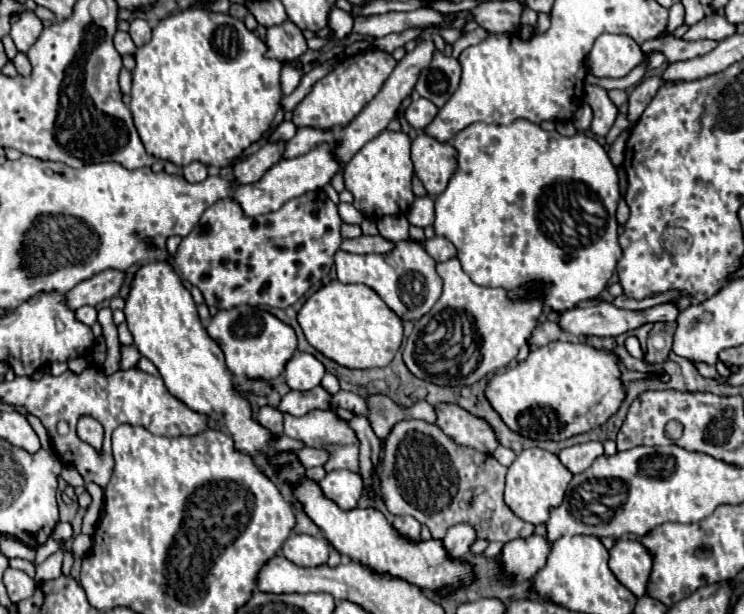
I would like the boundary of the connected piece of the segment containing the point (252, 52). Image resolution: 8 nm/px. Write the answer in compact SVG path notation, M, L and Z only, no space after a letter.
M192 8L162 18L152 30L150 42L136 50L136 68L132 72L130 112L146 152L176 166L202 162L220 168L236 160L244 148L270 128L284 96L280 88L282 64L266 58L266 50L266 42L230 14Z

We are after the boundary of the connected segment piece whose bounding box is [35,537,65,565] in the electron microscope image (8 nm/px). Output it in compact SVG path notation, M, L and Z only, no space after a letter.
M50 537L44 544L36 548L35 565L42 563L48 556L60 549L65 549L63 542L58 542Z

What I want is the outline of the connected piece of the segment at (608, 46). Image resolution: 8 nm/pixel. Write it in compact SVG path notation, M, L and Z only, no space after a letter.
M602 34L586 60L588 70L600 78L622 78L644 60L640 46L624 34Z

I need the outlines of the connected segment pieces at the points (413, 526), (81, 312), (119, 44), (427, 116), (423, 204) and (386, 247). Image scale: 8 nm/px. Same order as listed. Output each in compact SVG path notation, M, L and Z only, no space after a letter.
M396 516L392 520L392 528L398 534L404 534L404 538L412 538L412 542L416 542L420 538L422 524L416 518L412 518L412 516Z
M82 306L76 310L76 320L82 324L92 326L96 322L96 308L94 306Z
M118 30L116 36L114 36L114 46L116 46L116 50L118 50L122 56L124 56L124 54L134 54L134 50L136 50L130 34L128 34L128 32L120 32L120 30Z
M416 98L412 100L412 104L406 108L404 118L408 120L408 124L412 124L416 130L422 130L426 124L432 122L432 118L438 114L438 108L428 102L426 98Z
M430 196L416 198L408 210L408 222L420 228L426 228L434 222L434 200Z
M376 234L376 236L360 236L360 238L352 238L352 240L344 240L340 248L346 252L352 252L352 254L370 254L370 252L388 254L394 248L394 242Z

